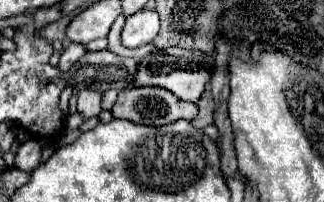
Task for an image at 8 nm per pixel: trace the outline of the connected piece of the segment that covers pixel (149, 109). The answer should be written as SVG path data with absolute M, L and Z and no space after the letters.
M126 87L120 91L112 107L116 119L126 119L140 125L168 125L178 119L192 121L198 105L178 99L168 89L160 87Z

